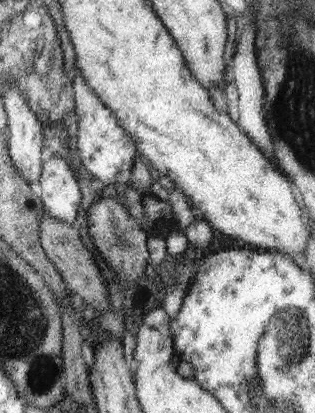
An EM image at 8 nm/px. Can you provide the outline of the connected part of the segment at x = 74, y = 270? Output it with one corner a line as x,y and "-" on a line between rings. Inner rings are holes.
45,211
41,219
39,236
46,255
49,256
55,267
61,272
62,278
65,280
67,287
73,292
75,298
79,302
85,301
91,304
97,315
100,315
104,309
108,309
107,305
109,303
107,303
105,279
101,277
101,269
97,265
97,261
93,261
95,255
89,249
85,249
85,245
81,243
78,228
70,223
52,218
52,215

